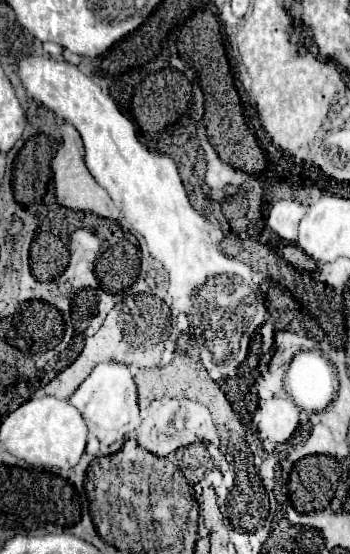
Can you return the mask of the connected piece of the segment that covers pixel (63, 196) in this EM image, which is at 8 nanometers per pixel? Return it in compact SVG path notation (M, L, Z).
M70 123L62 125L62 147L58 149L54 161L52 161L52 171L54 171L54 185L56 185L56 199L60 205L76 211L90 211L100 217L108 219L118 219L118 209L112 203L110 195L96 183L96 179L90 175L84 163L84 145L80 139L80 133L76 127Z

